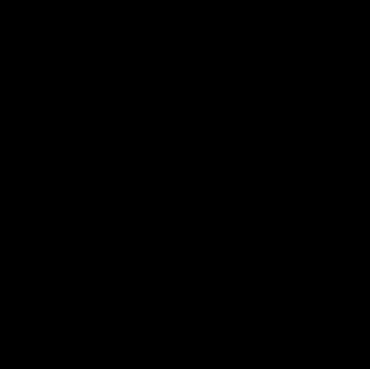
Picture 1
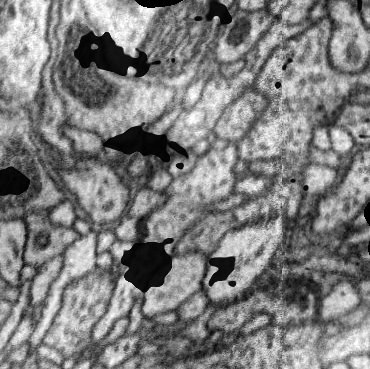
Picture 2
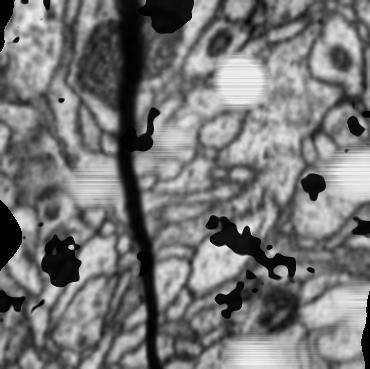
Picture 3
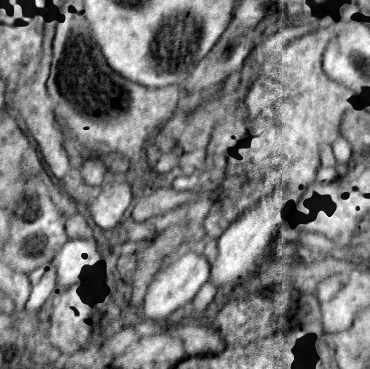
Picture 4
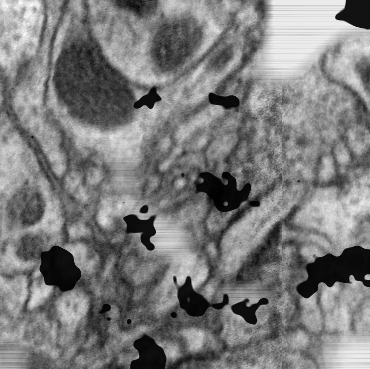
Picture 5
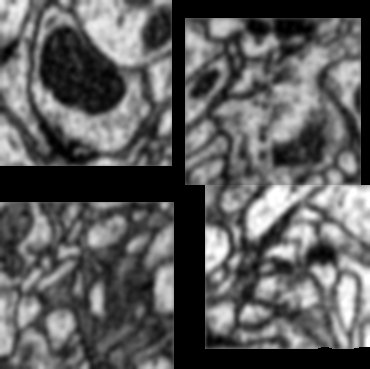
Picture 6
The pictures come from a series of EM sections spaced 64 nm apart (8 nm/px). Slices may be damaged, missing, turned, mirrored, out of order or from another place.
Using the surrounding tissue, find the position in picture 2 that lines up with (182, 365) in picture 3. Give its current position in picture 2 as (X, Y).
(203, 362)

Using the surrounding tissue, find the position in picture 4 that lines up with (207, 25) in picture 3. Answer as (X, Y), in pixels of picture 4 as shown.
(226, 22)

